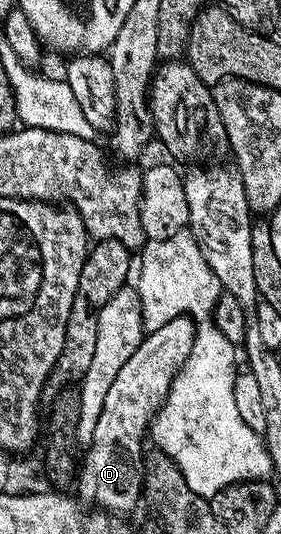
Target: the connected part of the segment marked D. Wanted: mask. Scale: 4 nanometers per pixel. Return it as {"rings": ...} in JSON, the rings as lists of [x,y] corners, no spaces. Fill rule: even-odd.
{"rings":[[[182,316],[171,320],[158,330],[151,330],[141,339],[139,348],[131,352],[131,357],[127,359],[127,364],[119,368],[119,373],[115,375],[115,381],[111,383],[111,388],[107,388],[107,396],[103,400],[103,412],[95,420],[95,436],[87,444],[86,452],[83,454],[83,461],[75,474],[75,494],[82,503],[96,508],[101,512],[108,512],[110,515],[125,514],[128,510],[133,510],[143,498],[143,449],[141,441],[146,441],[147,431],[150,429],[153,417],[157,415],[157,410],[165,402],[165,397],[169,394],[169,389],[173,383],[173,378],[184,368],[191,356],[193,347],[194,322],[189,316]]]}

